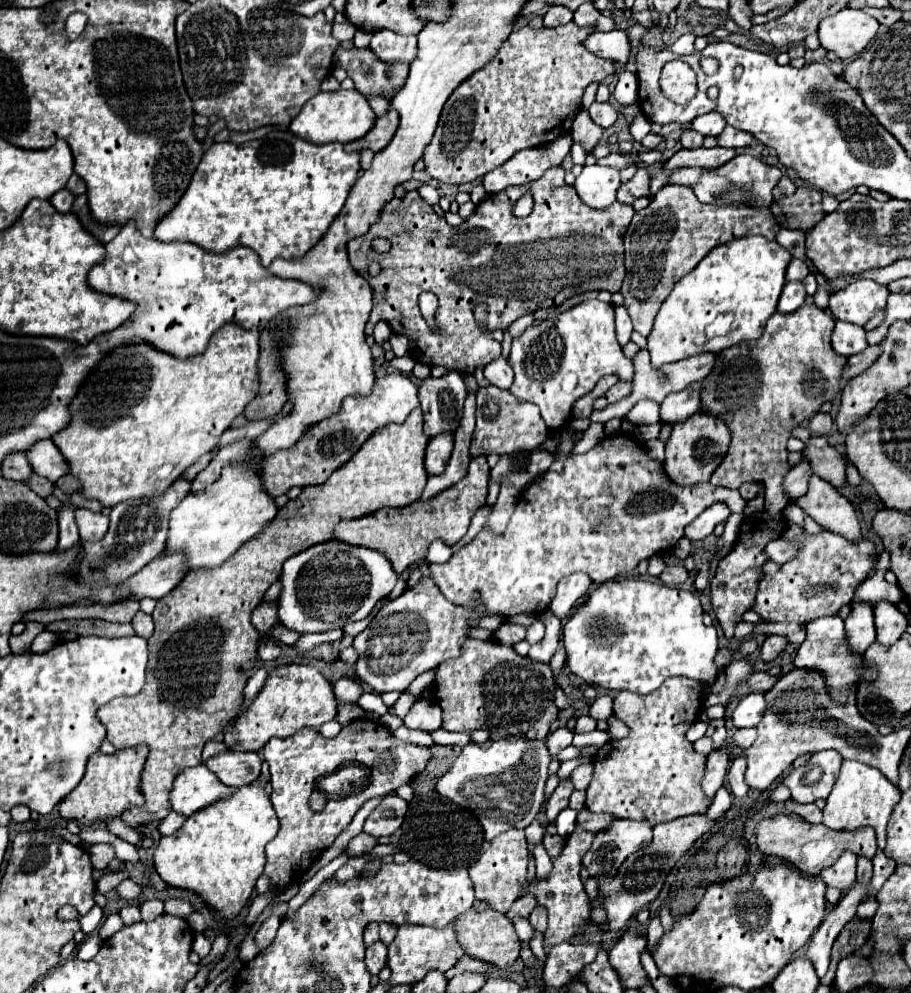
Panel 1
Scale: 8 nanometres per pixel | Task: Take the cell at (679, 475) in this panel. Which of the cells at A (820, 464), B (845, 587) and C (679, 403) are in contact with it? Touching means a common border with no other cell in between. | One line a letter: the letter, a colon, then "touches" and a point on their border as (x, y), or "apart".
A: apart
B: apart
C: touches (686, 418)

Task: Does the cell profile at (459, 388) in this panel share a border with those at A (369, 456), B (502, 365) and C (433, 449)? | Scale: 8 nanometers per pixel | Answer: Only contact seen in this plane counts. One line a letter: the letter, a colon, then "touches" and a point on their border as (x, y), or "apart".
A: touches (423, 423)
B: apart
C: touches (442, 434)

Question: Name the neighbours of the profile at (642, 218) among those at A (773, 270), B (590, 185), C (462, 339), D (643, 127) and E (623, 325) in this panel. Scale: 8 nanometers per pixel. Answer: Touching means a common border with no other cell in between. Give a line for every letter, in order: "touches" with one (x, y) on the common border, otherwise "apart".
A: touches (698, 263)
B: apart
C: touches (623, 251)
D: apart
E: touches (629, 316)

